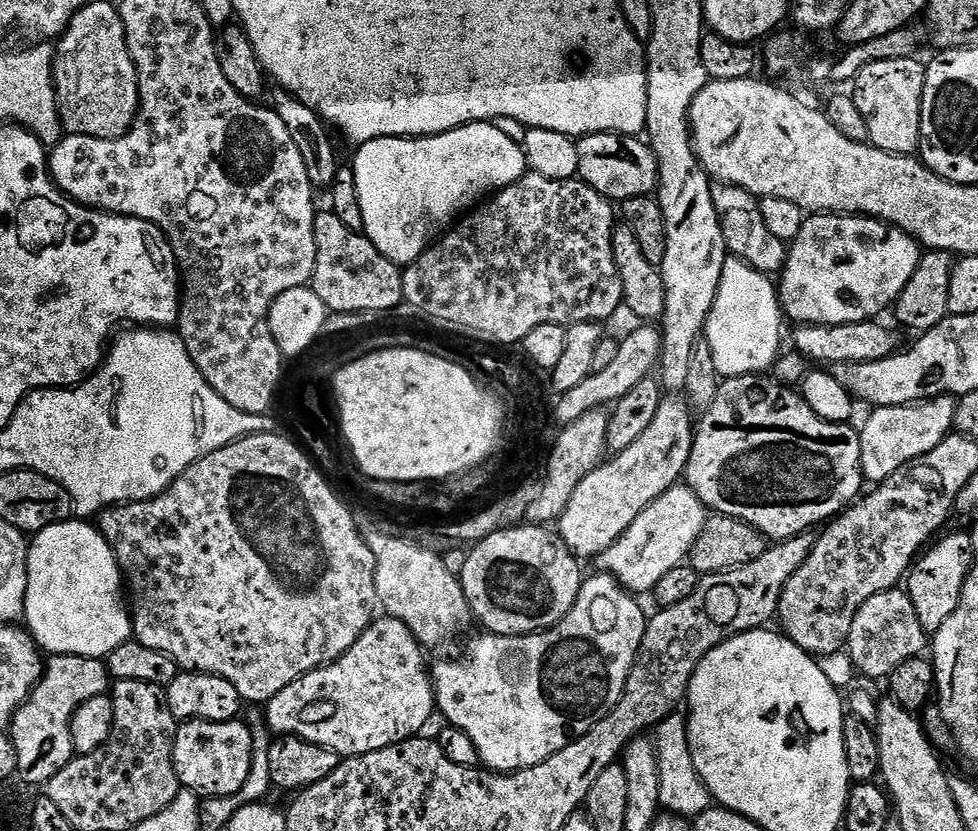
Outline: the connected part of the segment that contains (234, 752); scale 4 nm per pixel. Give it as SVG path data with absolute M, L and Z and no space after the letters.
M243 719L226 722L190 720L181 723L174 742L174 770L181 785L201 798L232 796L248 784L252 776L252 755L258 752Z

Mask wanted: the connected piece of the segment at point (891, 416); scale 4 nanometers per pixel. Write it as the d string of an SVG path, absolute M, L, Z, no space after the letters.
M933 396L931 400L922 400L919 404L872 408L864 425L858 428L860 469L865 481L872 486L882 484L914 458L934 450L934 446L941 444L953 431L957 403L957 397L954 396Z

